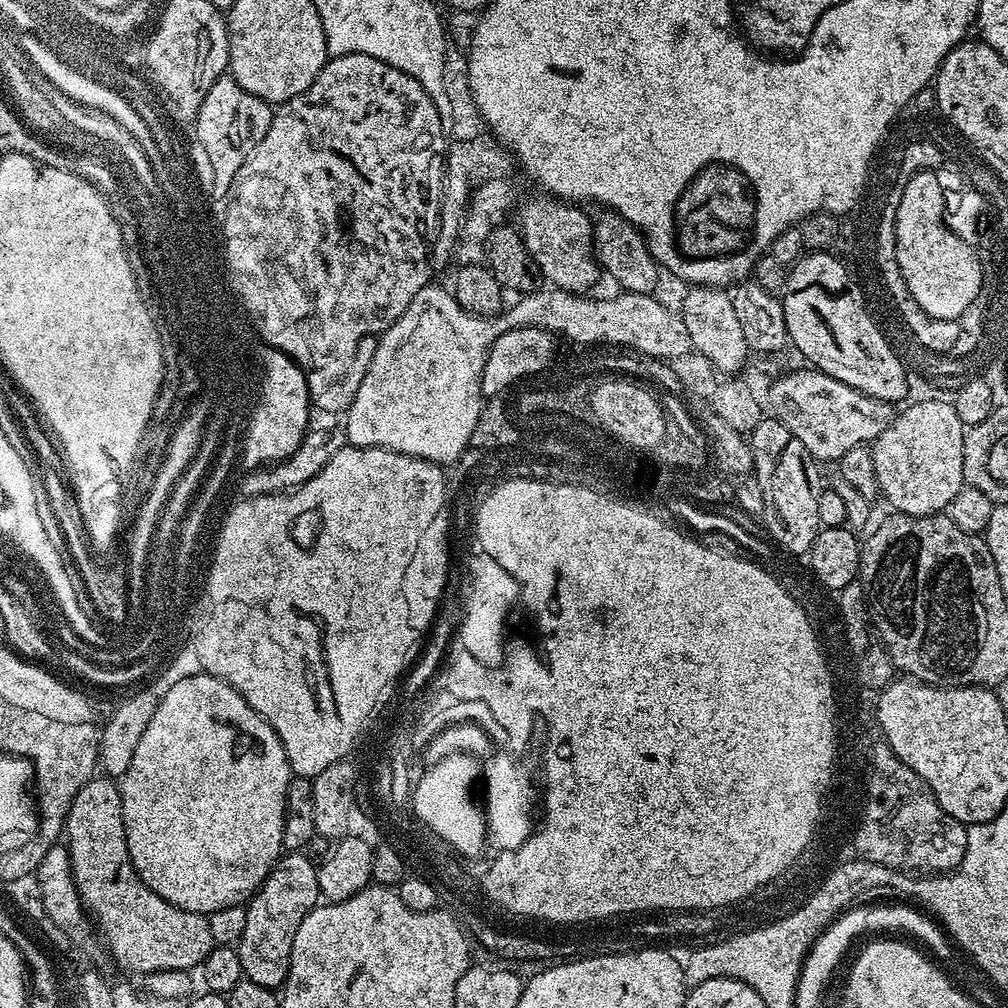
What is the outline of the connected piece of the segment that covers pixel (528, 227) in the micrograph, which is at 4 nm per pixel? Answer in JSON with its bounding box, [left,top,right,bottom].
[518,194,602,294]

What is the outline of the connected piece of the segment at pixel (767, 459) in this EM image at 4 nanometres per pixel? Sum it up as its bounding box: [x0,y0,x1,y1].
[750,418,821,557]

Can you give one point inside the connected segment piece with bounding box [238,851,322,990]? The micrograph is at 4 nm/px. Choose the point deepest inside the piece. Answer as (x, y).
(274, 911)

